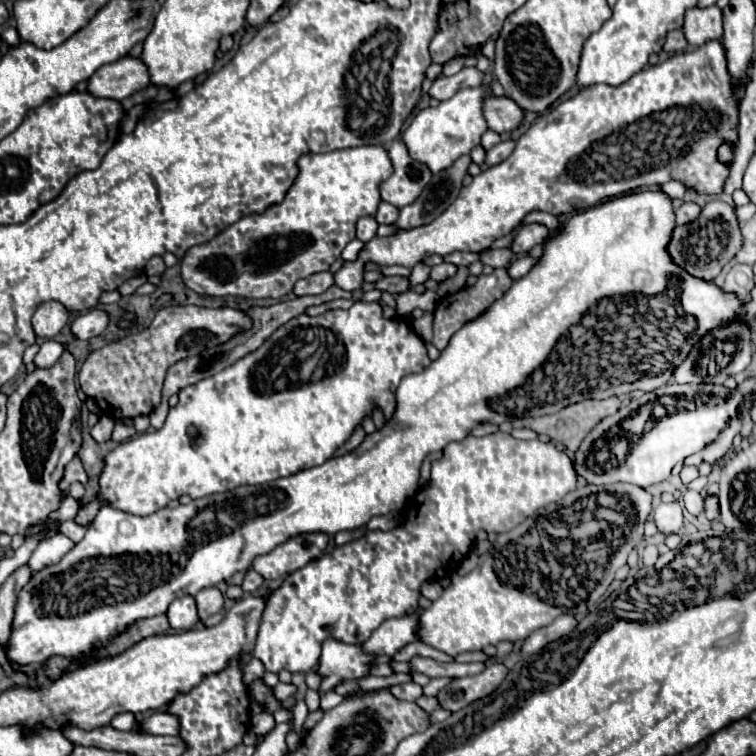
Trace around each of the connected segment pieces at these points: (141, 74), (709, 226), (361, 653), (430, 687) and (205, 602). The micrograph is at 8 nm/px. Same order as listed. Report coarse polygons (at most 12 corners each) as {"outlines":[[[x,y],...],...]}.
{"outlines":[[[140,57],[100,67],[88,83],[98,97],[122,101],[150,85]],[[710,201],[676,225],[668,255],[714,281],[742,249],[732,205]],[[336,639],[322,643],[318,695],[368,677],[376,655]],[[434,677],[424,687],[424,695],[436,695],[452,679]],[[216,587],[196,593],[200,619],[224,611],[224,597]]]}

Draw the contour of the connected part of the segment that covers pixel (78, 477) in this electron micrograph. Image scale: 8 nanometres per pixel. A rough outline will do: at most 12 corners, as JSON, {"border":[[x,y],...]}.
{"border":[[78,457],[66,465],[62,489],[66,491],[72,483],[88,483]]}

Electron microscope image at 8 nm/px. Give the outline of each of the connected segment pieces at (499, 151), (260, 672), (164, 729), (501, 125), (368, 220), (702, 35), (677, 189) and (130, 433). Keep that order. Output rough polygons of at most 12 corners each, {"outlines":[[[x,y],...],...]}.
{"outlines":[[[502,141],[486,151],[486,167],[502,163],[514,151],[514,141]],[[253,656],[242,664],[243,682],[262,678],[265,667]],[[158,711],[142,721],[150,735],[178,735],[180,719]],[[506,97],[486,99],[484,115],[496,133],[520,127],[524,111]],[[374,217],[358,221],[356,237],[368,243],[376,237],[378,223]],[[722,9],[686,11],[684,35],[692,47],[722,37]],[[670,181],[660,191],[672,199],[680,199],[686,187]],[[116,423],[112,441],[122,443],[136,435],[134,427]]]}

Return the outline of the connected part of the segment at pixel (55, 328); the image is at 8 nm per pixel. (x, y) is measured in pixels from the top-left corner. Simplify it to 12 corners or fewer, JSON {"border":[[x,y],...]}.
{"border":[[46,301],[36,309],[32,327],[38,337],[60,333],[68,311]]}

